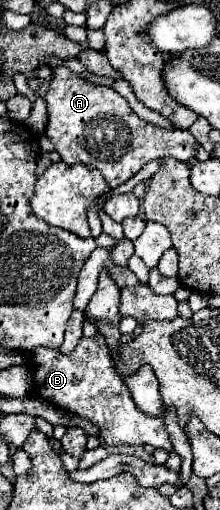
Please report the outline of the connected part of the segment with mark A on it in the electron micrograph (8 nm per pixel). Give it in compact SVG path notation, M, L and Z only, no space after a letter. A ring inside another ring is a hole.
M63 65L53 69L45 101L45 133L61 155L61 161L67 165L83 163L89 169L99 169L111 189L135 177L153 159L171 155L179 161L191 161L195 157L193 149L199 145L189 131L167 131L139 119L115 89L91 83Z

